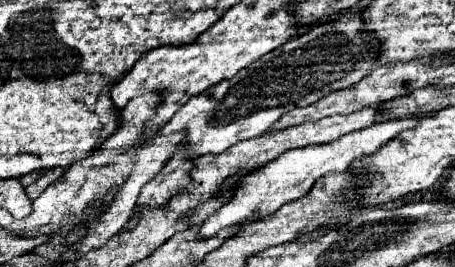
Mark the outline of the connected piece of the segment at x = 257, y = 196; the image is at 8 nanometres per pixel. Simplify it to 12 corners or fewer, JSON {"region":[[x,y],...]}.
{"region":[[417,117],[283,153],[243,179],[201,237],[275,213]]}

